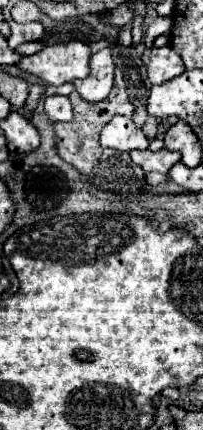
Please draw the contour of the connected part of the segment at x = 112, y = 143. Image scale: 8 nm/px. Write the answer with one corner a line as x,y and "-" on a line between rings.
114,116
102,128
100,144
104,148
132,152
132,150
146,150
148,144
150,144
150,140
144,136
144,132
140,128
136,128
136,124
130,118

